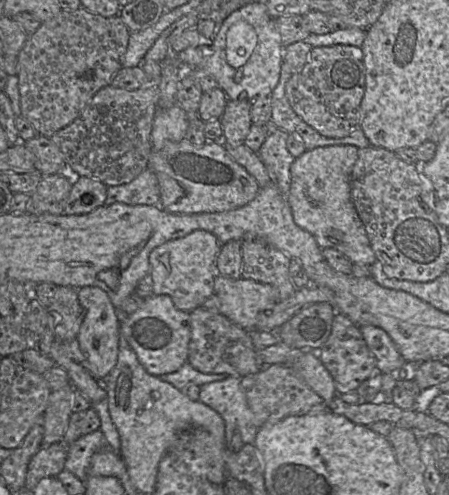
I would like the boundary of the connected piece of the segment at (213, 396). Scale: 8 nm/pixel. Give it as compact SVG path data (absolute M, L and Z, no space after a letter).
M228 376L222 381L213 381L200 386L199 401L218 412L224 419L226 446L231 442L234 430L236 429L239 430L244 444L254 444L259 429L255 425L254 414L249 407L241 379Z

